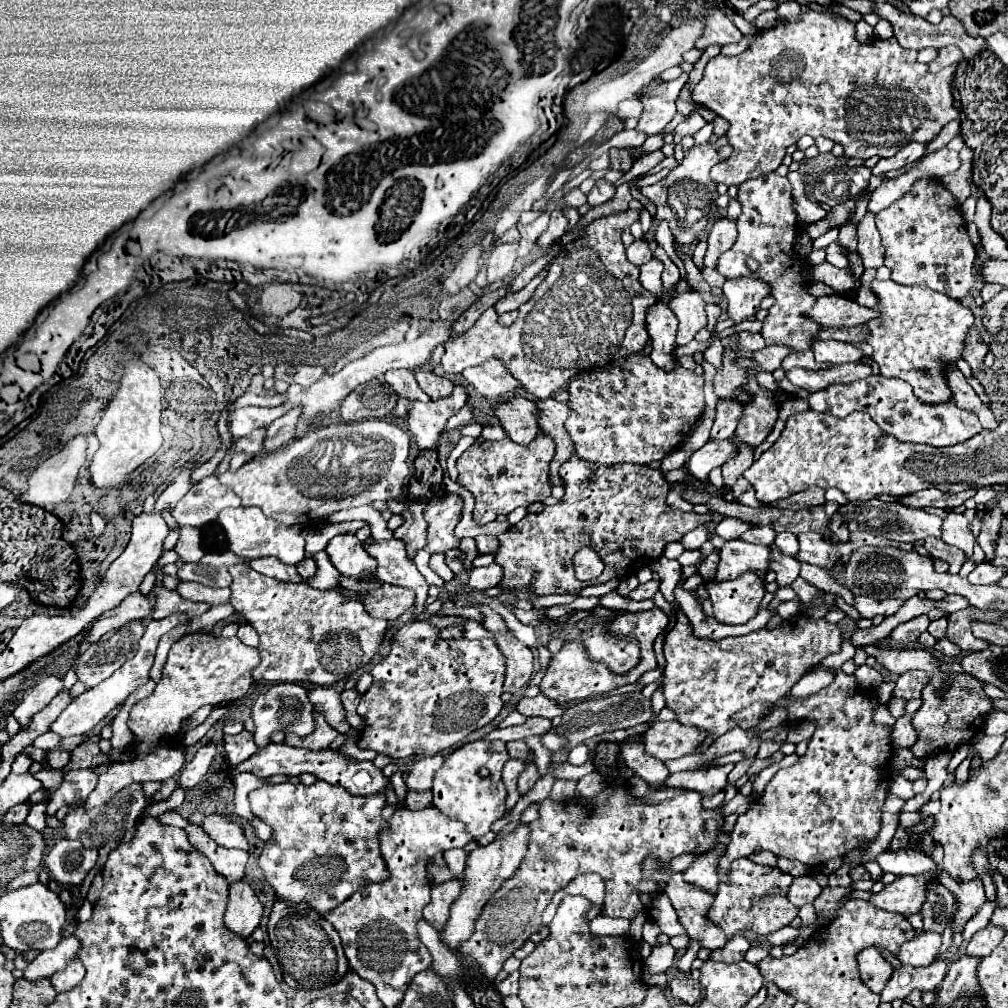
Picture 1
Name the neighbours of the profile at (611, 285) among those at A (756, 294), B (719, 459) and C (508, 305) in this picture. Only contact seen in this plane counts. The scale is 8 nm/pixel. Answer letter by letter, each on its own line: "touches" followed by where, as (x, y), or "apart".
A: apart
B: apart
C: touches (536, 288)

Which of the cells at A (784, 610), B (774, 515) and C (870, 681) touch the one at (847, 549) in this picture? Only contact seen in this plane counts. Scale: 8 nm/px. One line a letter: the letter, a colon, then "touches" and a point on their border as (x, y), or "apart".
A: apart
B: touches (812, 532)
C: apart

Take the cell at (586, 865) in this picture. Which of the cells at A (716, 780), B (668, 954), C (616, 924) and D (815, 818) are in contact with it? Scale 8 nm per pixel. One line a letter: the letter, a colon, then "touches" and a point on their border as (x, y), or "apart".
A: touches (695, 791)
B: apart
C: touches (615, 917)
D: touches (729, 841)

